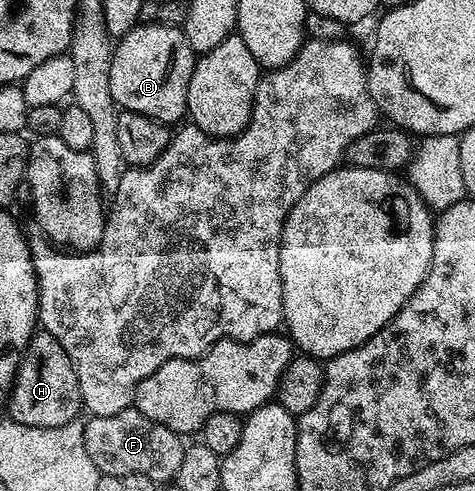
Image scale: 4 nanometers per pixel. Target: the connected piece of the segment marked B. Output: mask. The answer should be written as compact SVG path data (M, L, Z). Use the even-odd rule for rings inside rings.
M138 24L118 38L111 54L109 91L113 91L120 110L145 115L171 127L187 117L189 79L195 70L197 55L189 47L182 28L167 24Z

